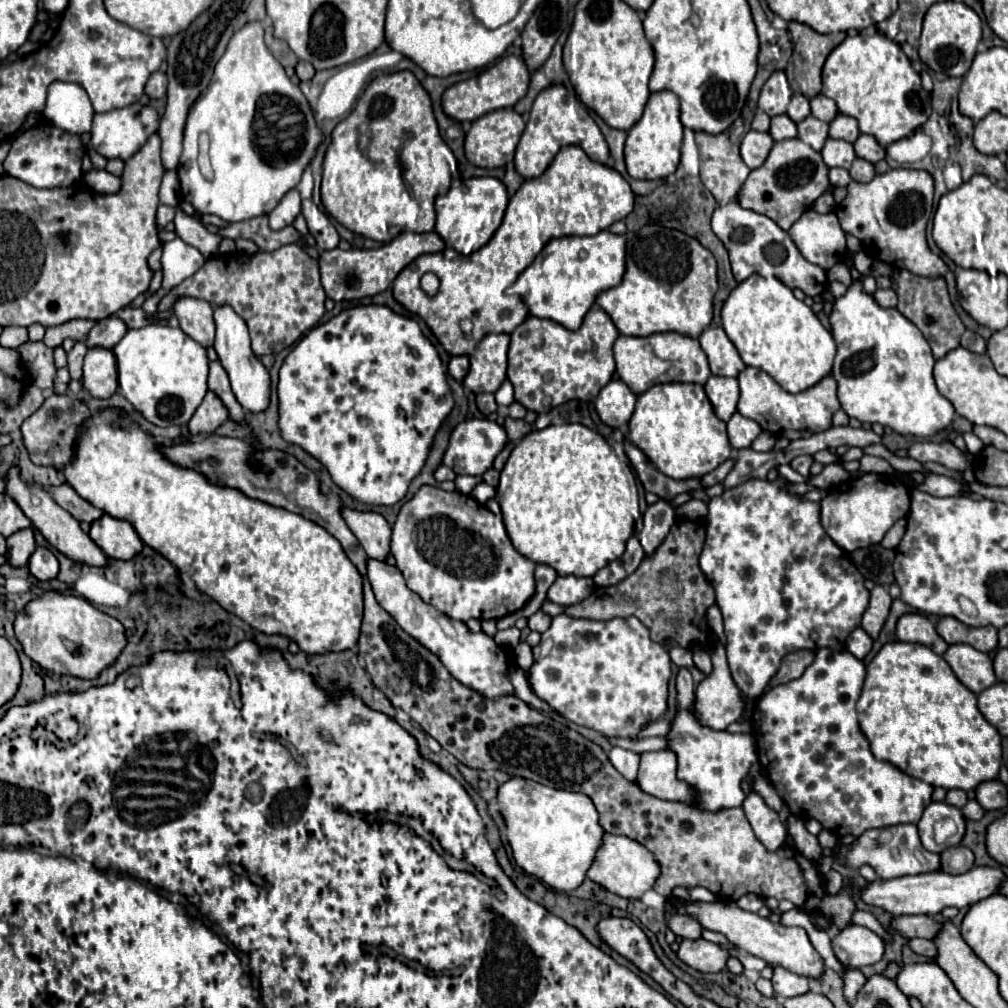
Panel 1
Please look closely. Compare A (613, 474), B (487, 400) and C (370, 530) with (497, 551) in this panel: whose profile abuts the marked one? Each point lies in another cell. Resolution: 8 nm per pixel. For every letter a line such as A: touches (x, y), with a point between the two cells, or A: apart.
A: touches (513, 544)
B: apart
C: touches (390, 540)

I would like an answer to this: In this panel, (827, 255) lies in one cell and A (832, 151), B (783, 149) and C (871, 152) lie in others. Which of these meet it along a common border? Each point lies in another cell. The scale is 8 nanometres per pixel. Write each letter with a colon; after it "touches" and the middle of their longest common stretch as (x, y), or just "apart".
A: apart
B: touches (797, 218)
C: apart

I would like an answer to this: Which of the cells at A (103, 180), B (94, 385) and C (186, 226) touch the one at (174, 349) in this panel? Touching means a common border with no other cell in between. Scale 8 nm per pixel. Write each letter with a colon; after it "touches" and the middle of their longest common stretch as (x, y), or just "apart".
A: apart
B: touches (116, 368)
C: apart

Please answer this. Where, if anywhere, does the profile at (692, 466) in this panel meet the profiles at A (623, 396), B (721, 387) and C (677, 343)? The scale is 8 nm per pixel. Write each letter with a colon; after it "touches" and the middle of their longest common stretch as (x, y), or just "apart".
A: touches (632, 413)
B: touches (713, 406)
C: touches (671, 381)

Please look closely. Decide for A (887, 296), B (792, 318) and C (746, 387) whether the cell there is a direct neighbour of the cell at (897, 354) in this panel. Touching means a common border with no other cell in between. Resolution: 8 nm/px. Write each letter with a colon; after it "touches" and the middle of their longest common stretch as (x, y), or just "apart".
A: touches (880, 305)
B: touches (831, 366)
C: touches (836, 390)

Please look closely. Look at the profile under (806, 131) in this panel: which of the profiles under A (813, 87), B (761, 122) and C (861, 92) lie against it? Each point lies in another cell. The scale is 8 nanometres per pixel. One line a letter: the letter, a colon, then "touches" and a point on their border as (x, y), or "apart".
A: apart
B: apart
C: apart

